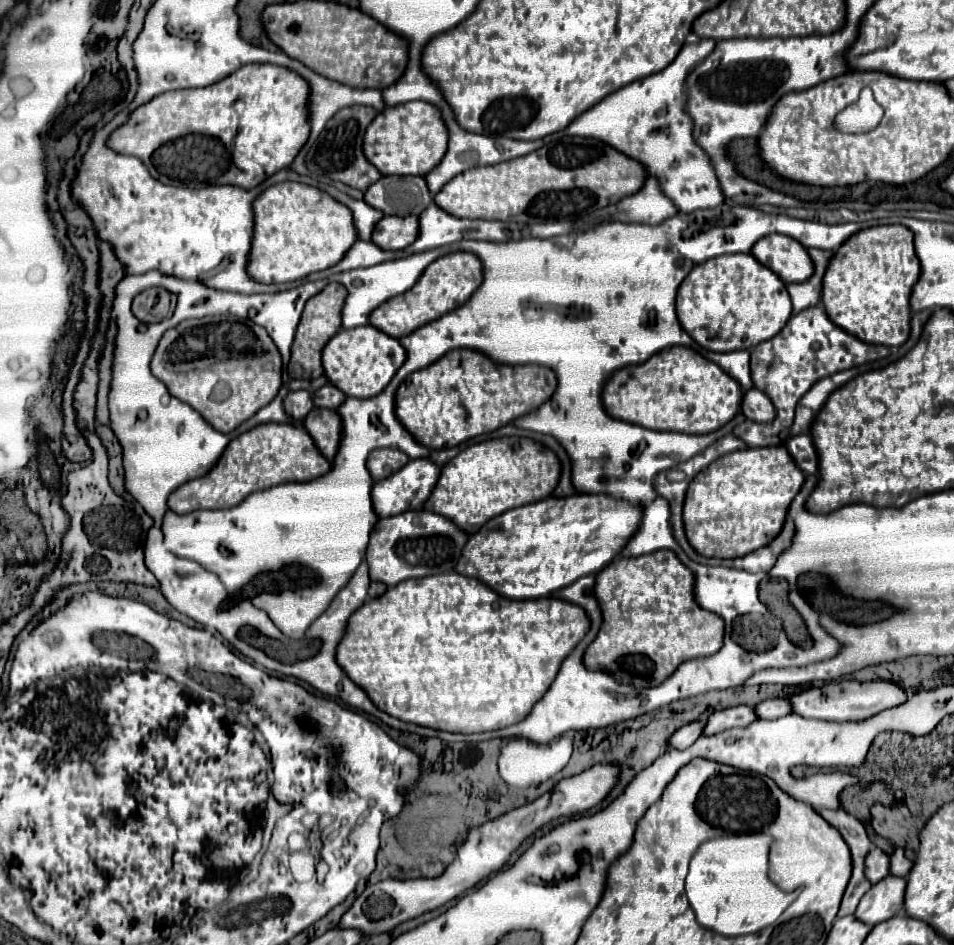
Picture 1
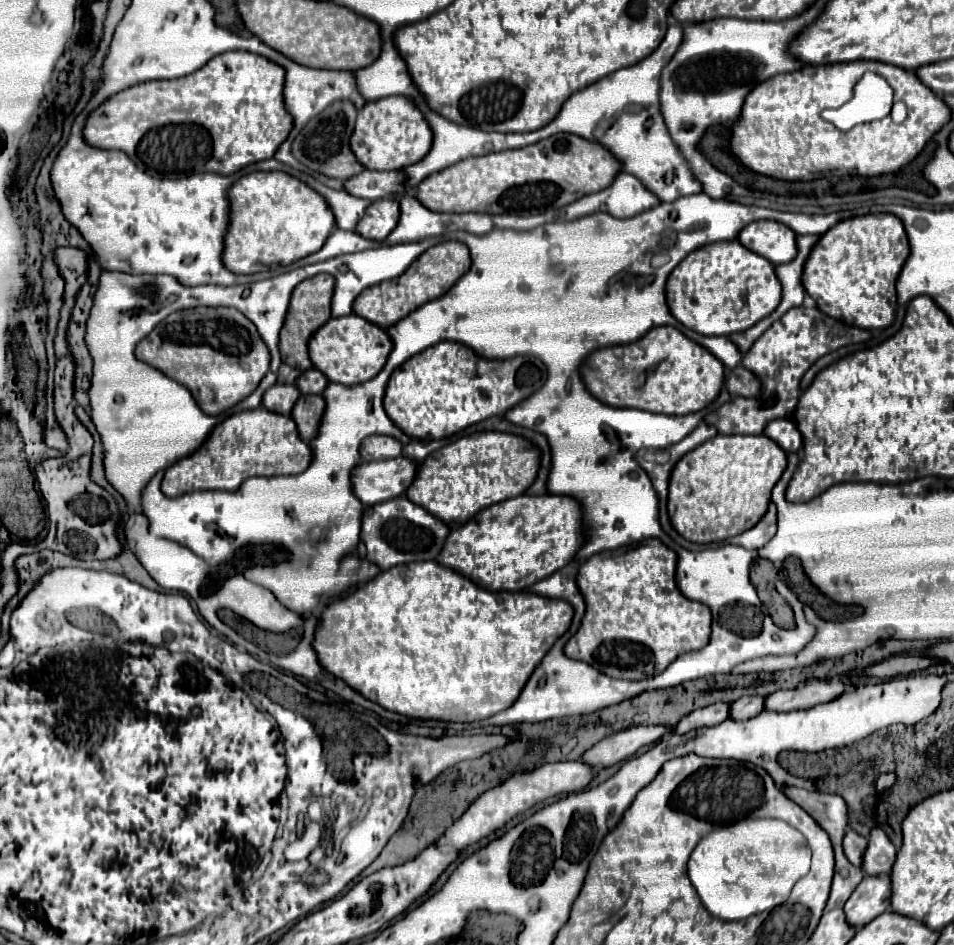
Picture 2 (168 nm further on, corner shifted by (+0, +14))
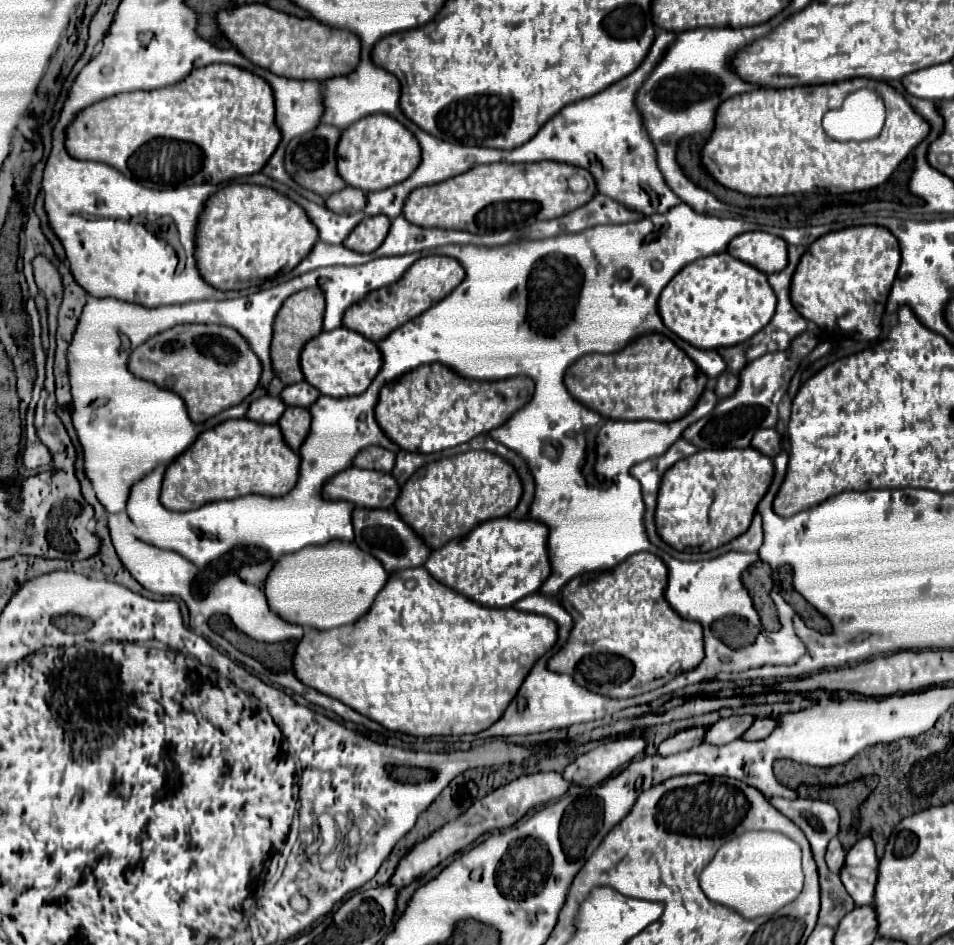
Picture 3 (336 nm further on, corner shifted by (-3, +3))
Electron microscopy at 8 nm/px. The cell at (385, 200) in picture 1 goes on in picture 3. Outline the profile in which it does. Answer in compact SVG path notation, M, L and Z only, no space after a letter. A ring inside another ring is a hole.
M352 186L332 194L326 200L326 206L332 212L348 212L348 214L356 214L364 210L364 204L366 204L366 192L360 192L358 188L352 188Z

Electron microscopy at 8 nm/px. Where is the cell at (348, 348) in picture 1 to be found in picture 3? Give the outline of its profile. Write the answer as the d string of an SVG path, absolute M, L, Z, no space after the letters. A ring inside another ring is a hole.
M342 326L312 338L302 350L300 364L306 382L312 384L316 390L320 390L320 394L344 398L366 392L366 388L372 384L372 380L382 368L382 354L372 340Z

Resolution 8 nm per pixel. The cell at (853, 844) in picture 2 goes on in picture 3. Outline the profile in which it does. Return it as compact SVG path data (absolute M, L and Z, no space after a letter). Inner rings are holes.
M834 838L828 846L828 852L826 852L826 862L828 862L828 868L834 872L834 874L840 874L840 868L844 868L844 856L846 856L846 850L844 846L840 844L838 838Z

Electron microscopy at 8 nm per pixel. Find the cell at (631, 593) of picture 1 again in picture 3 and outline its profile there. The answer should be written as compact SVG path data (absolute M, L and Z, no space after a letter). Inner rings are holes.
M650 552L634 554L612 570L588 572L572 578L562 590L562 606L572 614L574 630L562 652L558 650L548 660L548 668L570 674L578 684L608 698L632 698L656 690L678 674L696 668L704 660L702 626L694 620L682 618L672 610L664 596L666 582L666 564Z

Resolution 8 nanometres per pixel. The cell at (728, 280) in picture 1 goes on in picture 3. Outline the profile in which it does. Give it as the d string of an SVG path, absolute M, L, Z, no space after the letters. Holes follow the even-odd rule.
M724 252L724 254L698 258L696 262L684 266L674 276L674 280L668 282L668 286L662 290L658 310L666 328L672 330L682 340L686 340L688 344L696 348L724 348L724 346L736 346L740 342L750 340L756 332L760 332L772 320L776 312L776 294L770 288L768 276L764 272Z

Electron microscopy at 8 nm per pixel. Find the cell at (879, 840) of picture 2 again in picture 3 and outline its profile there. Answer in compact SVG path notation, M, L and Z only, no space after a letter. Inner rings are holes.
M860 838L846 856L846 864L840 872L842 884L854 898L856 906L870 904L876 892L876 874L880 858L876 854L876 844L870 838Z

